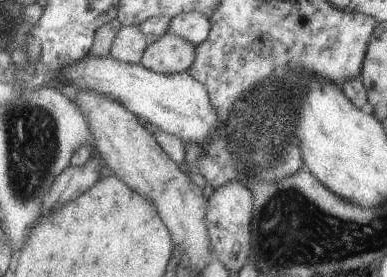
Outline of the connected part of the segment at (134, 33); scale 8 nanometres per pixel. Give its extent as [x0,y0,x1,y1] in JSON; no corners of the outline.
[110,25,147,63]

